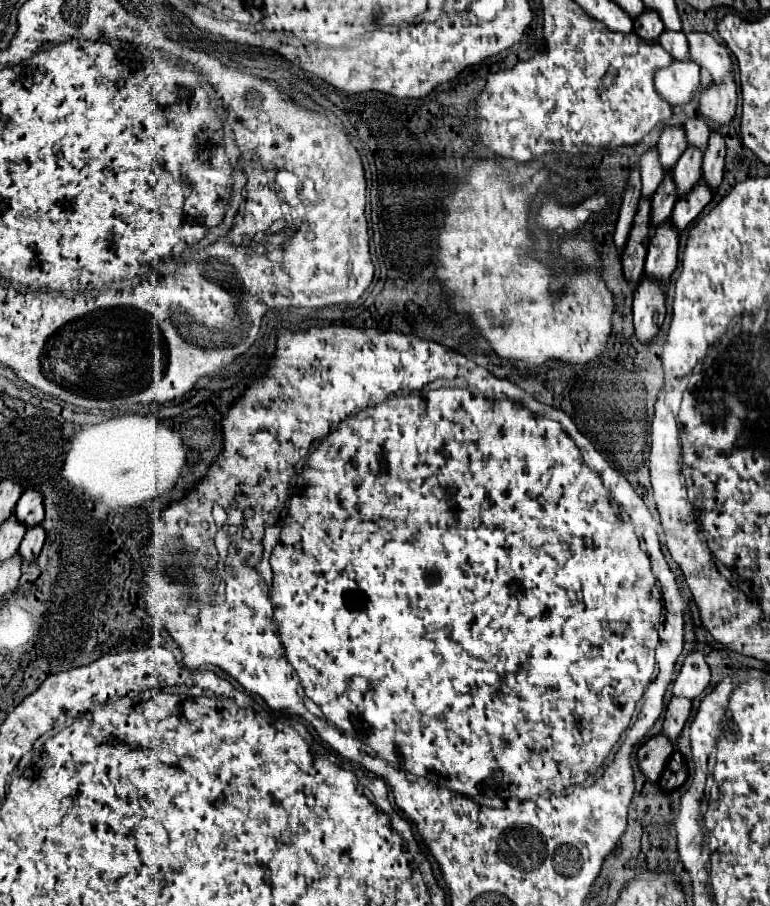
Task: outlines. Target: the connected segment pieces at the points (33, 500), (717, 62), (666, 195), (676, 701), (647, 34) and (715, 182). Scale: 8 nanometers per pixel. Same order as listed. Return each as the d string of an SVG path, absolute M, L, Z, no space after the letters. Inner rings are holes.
M29 488L23 492L23 496L19 498L17 506L15 506L15 514L17 518L25 524L25 526L33 526L39 524L45 516L43 504L41 504L41 492L37 492L35 488Z
M689 32L687 40L689 40L691 60L697 62L699 66L705 66L709 70L709 74L713 76L713 80L719 82L723 76L727 76L731 72L733 64L731 64L729 50L725 46L721 46L711 34Z
M669 170L665 174L665 180L661 180L661 188L657 188L657 192L651 198L651 204L653 204L651 222L655 226L665 222L671 216L675 202L677 202L677 184L673 184L673 174Z
M673 696L671 702L667 704L667 710L665 710L663 734L675 742L677 736L679 736L679 732L683 730L685 722L687 722L689 714L691 714L691 700L685 700L685 698Z
M645 10L637 20L635 20L635 34L645 38L645 40L657 40L661 36L661 32L665 30L665 26L661 24L661 18L657 16L657 12L649 12Z
M711 132L703 156L703 178L711 188L717 188L723 180L723 162L725 162L725 140L719 132Z

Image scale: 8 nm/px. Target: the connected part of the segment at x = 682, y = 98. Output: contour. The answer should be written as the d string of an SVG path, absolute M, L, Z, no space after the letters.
M673 60L669 68L655 72L655 88L671 106L689 102L691 96L701 90L699 66L691 60Z

